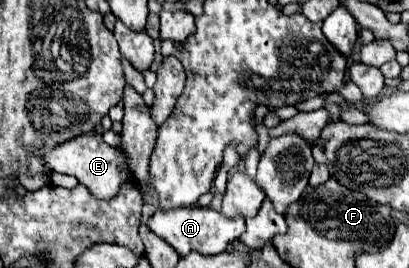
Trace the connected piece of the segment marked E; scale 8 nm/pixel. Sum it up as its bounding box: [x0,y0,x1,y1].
[33,132,131,198]

